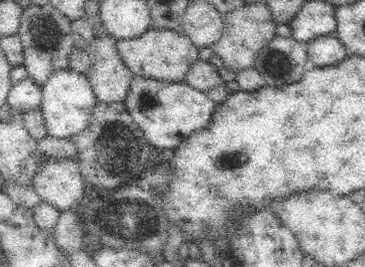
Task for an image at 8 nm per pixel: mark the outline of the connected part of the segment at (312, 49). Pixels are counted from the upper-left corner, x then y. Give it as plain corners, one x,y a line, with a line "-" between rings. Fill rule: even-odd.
334,33
311,37
305,45
312,66
336,65
348,55
345,43

